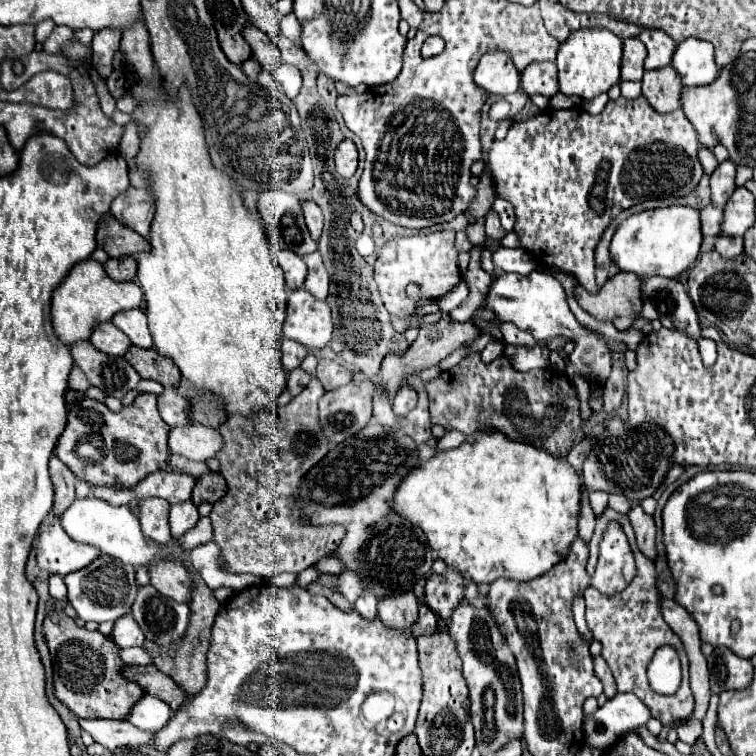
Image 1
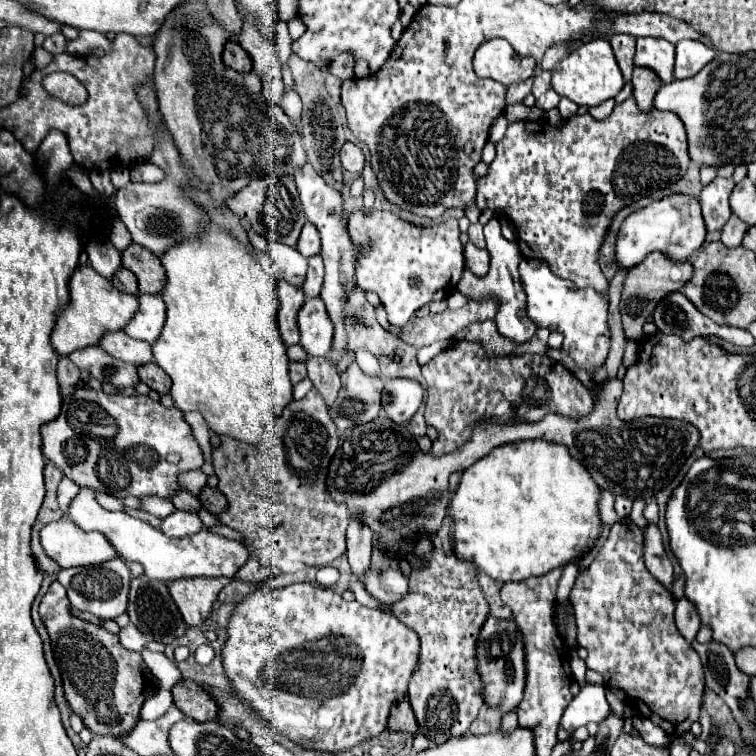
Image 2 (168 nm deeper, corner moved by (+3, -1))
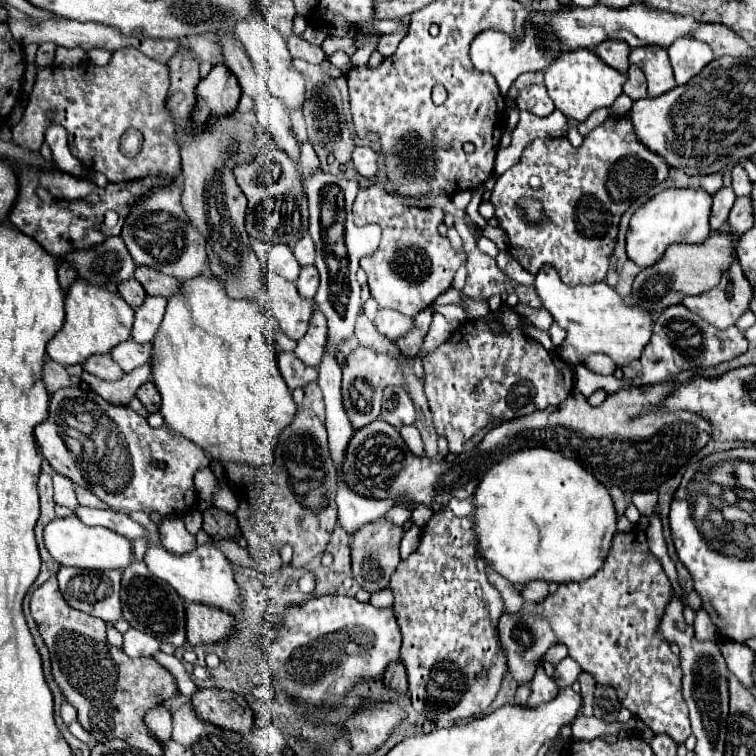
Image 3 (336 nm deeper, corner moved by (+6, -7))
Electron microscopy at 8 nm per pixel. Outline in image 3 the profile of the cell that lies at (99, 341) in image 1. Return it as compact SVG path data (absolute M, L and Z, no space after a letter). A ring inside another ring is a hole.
M126 340L126 342L118 344L110 352L110 356L124 372L132 372L150 360L150 352L152 352L150 344L136 344L132 340Z

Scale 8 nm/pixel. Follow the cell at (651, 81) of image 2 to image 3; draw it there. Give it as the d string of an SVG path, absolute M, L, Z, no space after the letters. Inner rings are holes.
M630 66L630 70L628 70L628 80L624 84L624 94L628 94L634 102L648 96L646 78L644 78L644 72L638 66Z

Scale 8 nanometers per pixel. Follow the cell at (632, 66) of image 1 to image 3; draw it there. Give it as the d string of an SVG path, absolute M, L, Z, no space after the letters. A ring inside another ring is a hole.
M604 42L604 46L596 46L594 50L608 66L616 68L618 72L626 74L628 72L628 56L630 56L630 46L624 42Z

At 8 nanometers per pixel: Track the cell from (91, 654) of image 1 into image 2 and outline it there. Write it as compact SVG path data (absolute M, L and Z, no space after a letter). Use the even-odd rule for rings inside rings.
M53 582L47 590L47 594L43 596L41 606L39 606L39 616L41 616L41 620L47 626L47 632L51 636L53 654L55 654L57 666L59 666L61 676L63 676L65 698L71 706L71 710L83 718L85 728L89 728L95 734L107 734L107 736L125 736L127 732L131 732L131 728L135 728L135 724L139 720L139 710L141 710L143 702L149 696L153 696L155 690L157 690L155 676L151 674L151 670L141 660L141 654L125 650L121 646L119 638L115 634L107 632L105 628L77 618L71 612L65 588L59 582Z

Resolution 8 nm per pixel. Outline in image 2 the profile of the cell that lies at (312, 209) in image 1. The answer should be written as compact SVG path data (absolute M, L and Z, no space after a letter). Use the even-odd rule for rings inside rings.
M307 222L301 230L301 236L297 240L297 250L299 254L303 254L305 258L311 258L315 254L319 254L319 232L315 230L315 226L311 222Z

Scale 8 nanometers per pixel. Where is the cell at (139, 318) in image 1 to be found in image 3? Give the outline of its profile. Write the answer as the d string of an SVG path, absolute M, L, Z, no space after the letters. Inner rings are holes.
M148 296L140 308L136 308L136 320L134 320L134 330L132 330L132 340L134 342L152 342L154 334L158 332L158 326L162 322L162 310L166 308L164 298L152 298Z

